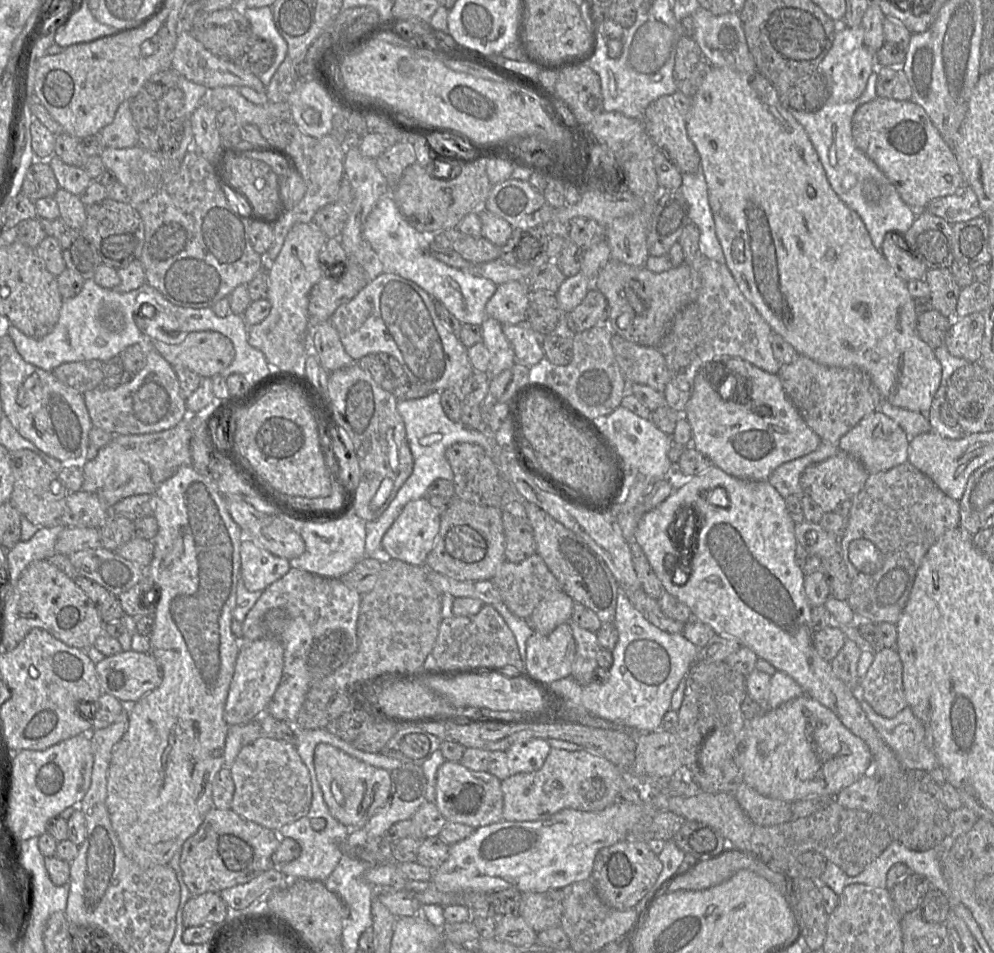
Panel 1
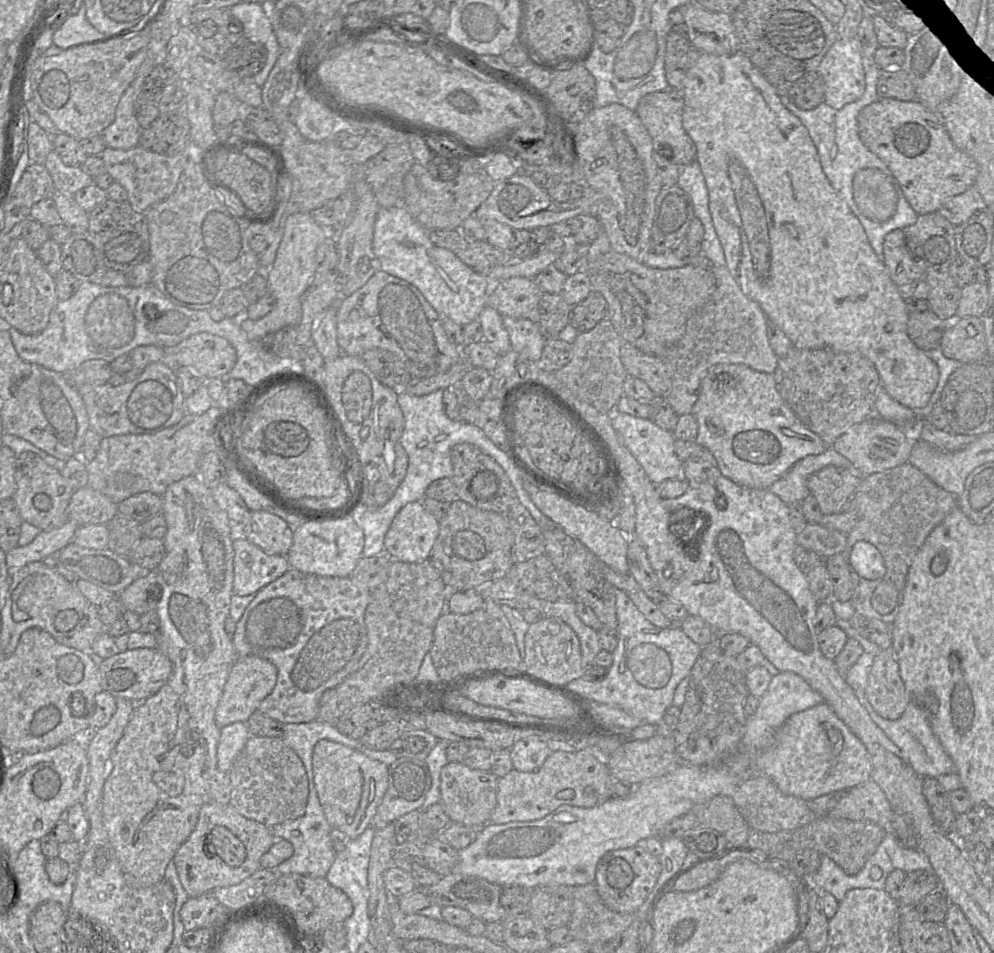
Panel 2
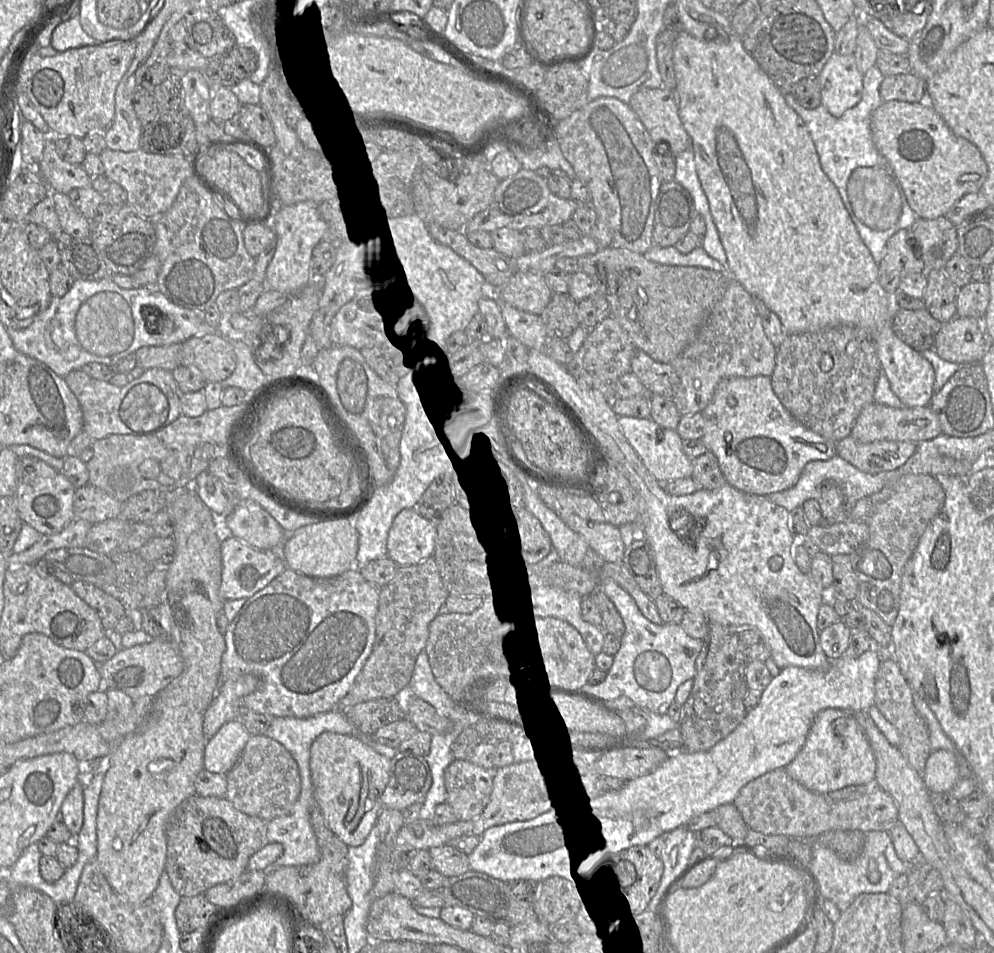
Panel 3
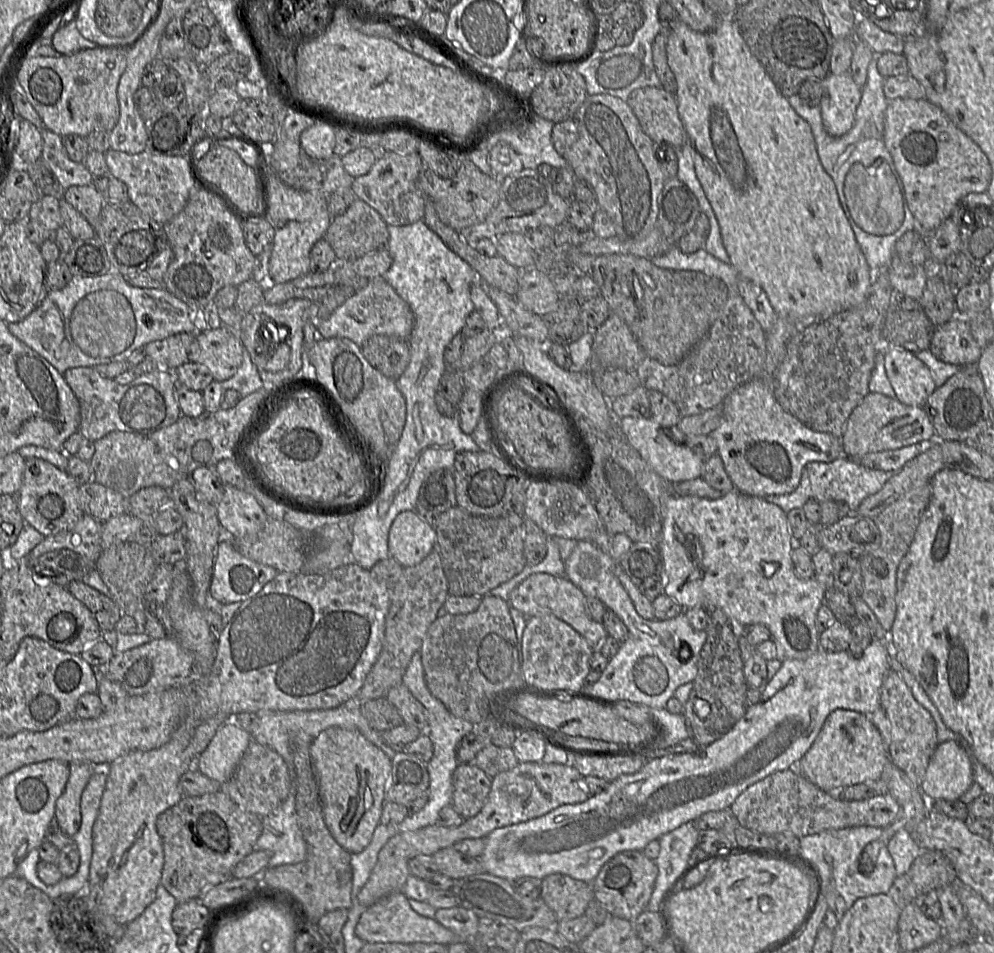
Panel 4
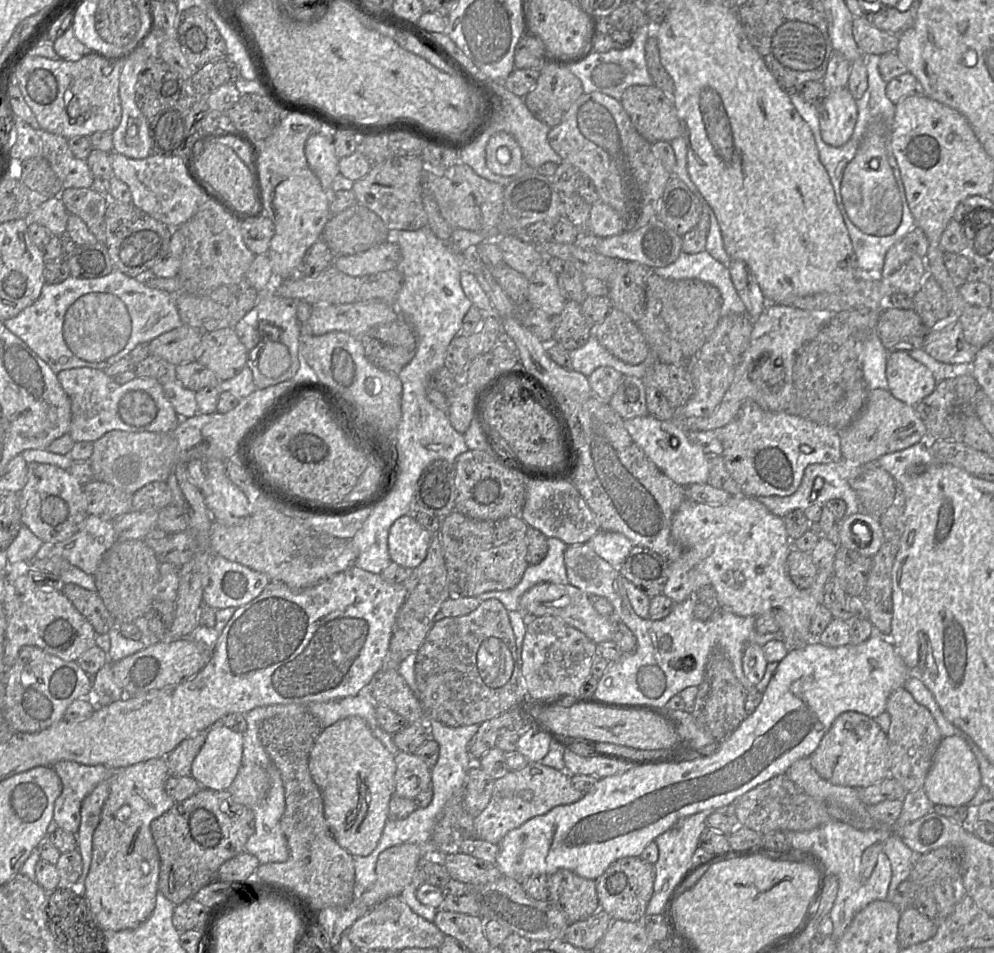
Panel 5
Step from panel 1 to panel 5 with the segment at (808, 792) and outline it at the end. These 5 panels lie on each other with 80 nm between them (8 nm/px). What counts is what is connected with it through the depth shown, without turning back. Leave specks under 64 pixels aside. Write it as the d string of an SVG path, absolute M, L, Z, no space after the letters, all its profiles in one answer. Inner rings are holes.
M862 713L840 714L809 756L816 772L825 780L840 786L863 788L890 776L890 750L887 734Z

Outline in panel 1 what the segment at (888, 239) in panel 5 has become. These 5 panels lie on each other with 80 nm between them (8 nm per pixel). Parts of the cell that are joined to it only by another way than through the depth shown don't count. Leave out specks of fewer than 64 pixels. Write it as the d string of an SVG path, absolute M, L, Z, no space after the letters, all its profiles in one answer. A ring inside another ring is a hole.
M875 70L868 78L866 89L856 100L840 104L827 100L816 112L802 112L792 108L789 104L787 95L780 96L780 103L803 126L819 156L832 188L841 200L859 215L869 233L872 244L876 249L881 251L883 240L887 232L897 232L903 236L916 219L917 211L926 209L913 209L907 205L901 199L895 186L889 181L885 174L870 158L861 152L854 143L852 136L853 115L858 107L877 98L877 78L878 73L877 70Z

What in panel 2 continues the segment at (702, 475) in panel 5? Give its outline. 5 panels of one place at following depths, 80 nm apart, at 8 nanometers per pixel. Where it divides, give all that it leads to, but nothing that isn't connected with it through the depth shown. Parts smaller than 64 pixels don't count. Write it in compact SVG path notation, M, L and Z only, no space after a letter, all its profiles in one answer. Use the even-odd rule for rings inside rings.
M614 412L611 421L623 444L644 469L652 483L658 485L666 480L682 477L683 462L675 454L675 437L672 432L660 428L650 419L637 418L620 412Z

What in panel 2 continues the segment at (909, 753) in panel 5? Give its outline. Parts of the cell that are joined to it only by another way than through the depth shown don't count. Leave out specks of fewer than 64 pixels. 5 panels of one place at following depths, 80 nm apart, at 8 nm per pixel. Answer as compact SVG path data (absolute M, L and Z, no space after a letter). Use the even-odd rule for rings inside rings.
M891 649L882 650L874 657L865 694L873 709L885 719L897 720L904 713L910 696Z

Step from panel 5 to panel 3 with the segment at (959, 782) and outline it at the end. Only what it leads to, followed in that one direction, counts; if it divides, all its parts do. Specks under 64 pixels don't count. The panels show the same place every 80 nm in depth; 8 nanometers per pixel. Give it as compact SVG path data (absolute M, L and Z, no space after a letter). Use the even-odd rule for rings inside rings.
M940 749L932 751L922 774L929 792L948 793L960 780L960 772L955 754Z

